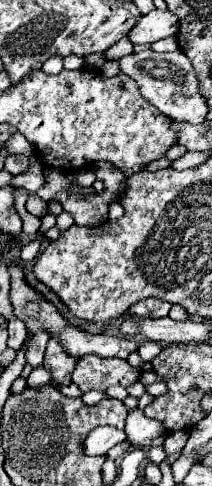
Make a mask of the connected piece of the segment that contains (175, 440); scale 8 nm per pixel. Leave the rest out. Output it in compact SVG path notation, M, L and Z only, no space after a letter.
M177 430L170 432L165 439L163 446L166 449L167 455L175 453L176 451L182 451L189 437L189 431Z

